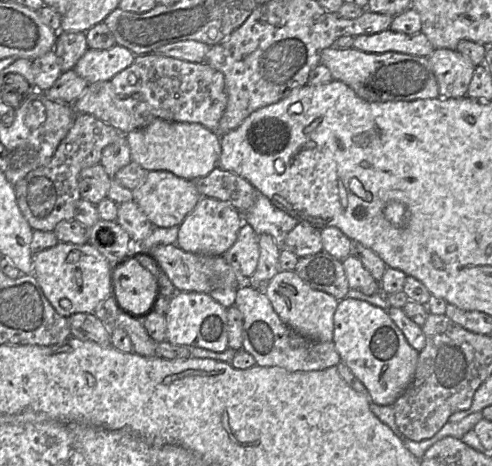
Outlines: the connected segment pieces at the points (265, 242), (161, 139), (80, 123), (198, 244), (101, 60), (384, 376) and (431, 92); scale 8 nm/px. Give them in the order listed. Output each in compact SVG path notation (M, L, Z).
M268 234L258 236L259 259L254 273L247 279L247 284L253 289L264 293L271 279L280 271L280 248Z
M160 118L126 134L133 162L146 171L168 171L185 180L204 177L218 167L220 137L217 132L199 123L172 122Z
M76 114L72 127L51 160L29 172L14 186L19 209L33 230L53 232L60 221L74 219L77 203L81 199L78 186L80 172L99 164L103 149L122 137L122 134L119 129L90 114Z
M202 197L179 225L176 245L185 252L222 256L236 241L243 216L228 202Z
M115 44L105 50L88 49L72 68L88 84L110 80L130 66L135 55L125 47Z
M348 297L339 300L333 316L332 342L340 361L362 382L372 403L392 405L414 378L419 352L411 347L387 311L378 306Z
M325 48L320 52L320 63L331 72L334 80L347 84L367 102L388 102L439 98L439 85L429 58L394 51L368 53L355 48Z

